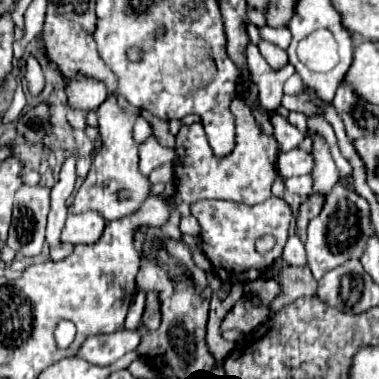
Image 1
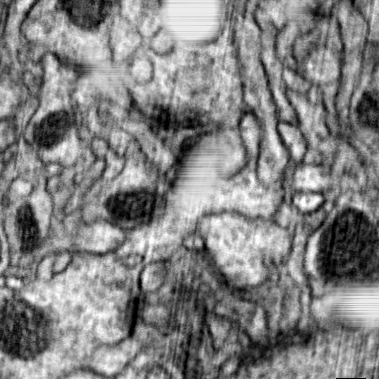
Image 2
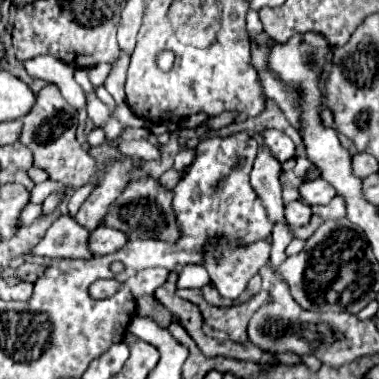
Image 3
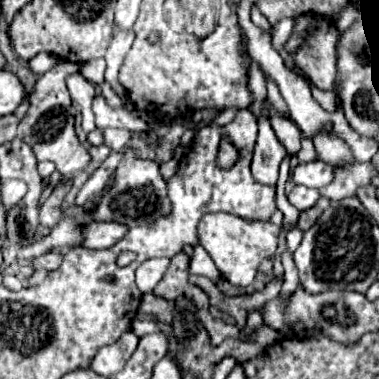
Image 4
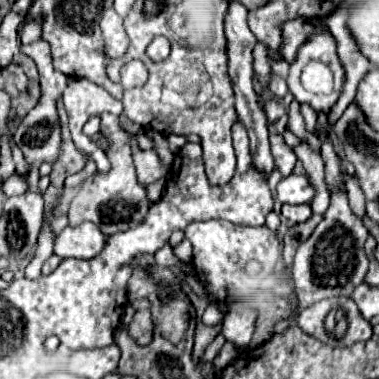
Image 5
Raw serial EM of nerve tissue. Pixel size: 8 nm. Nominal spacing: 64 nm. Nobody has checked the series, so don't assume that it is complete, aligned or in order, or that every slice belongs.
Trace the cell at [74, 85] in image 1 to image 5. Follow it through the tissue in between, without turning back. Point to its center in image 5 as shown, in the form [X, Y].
[83, 101]

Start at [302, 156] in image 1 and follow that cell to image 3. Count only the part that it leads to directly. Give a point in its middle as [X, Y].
[314, 192]

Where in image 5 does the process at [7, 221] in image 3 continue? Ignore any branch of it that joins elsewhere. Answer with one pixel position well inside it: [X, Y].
[15, 186]

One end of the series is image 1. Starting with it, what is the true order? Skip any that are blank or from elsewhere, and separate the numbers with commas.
1, 5, 2, 4, 3

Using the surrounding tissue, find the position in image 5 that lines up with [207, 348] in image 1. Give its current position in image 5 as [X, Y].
[190, 369]

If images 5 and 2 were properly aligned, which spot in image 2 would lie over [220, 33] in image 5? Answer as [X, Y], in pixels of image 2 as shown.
[224, 24]

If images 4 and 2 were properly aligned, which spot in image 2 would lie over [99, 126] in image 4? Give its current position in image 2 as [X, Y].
[105, 129]

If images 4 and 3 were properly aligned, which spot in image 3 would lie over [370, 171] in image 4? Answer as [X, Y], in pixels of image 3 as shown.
[366, 190]

